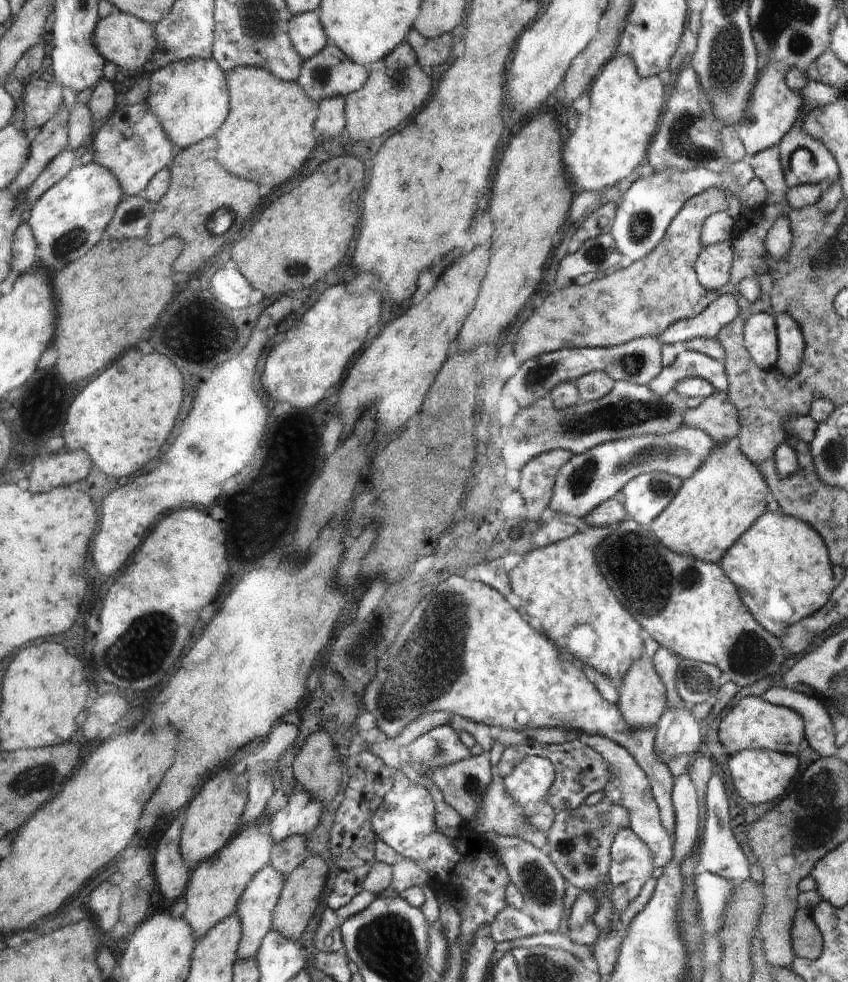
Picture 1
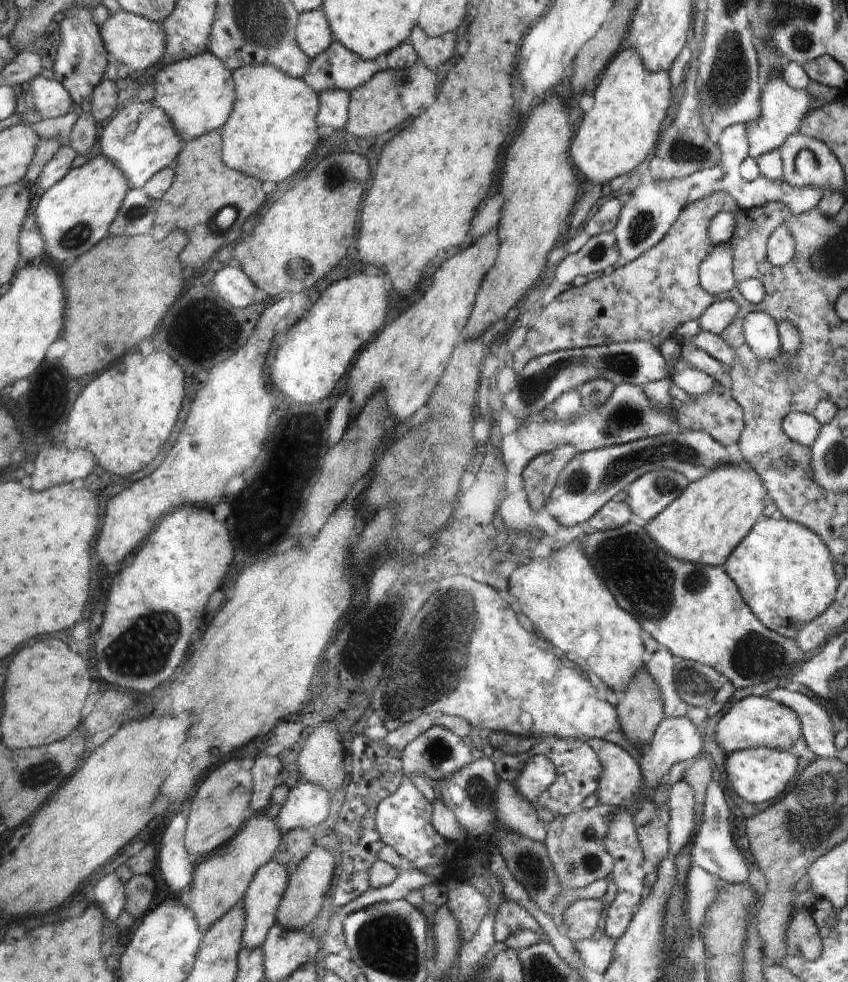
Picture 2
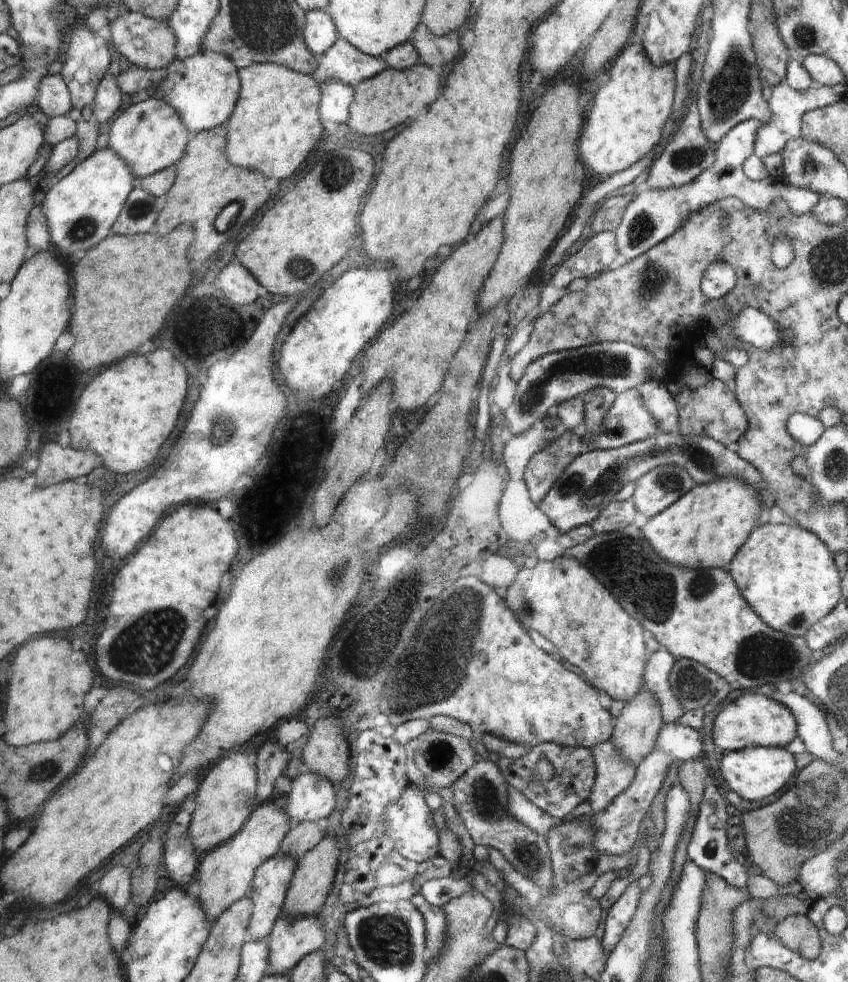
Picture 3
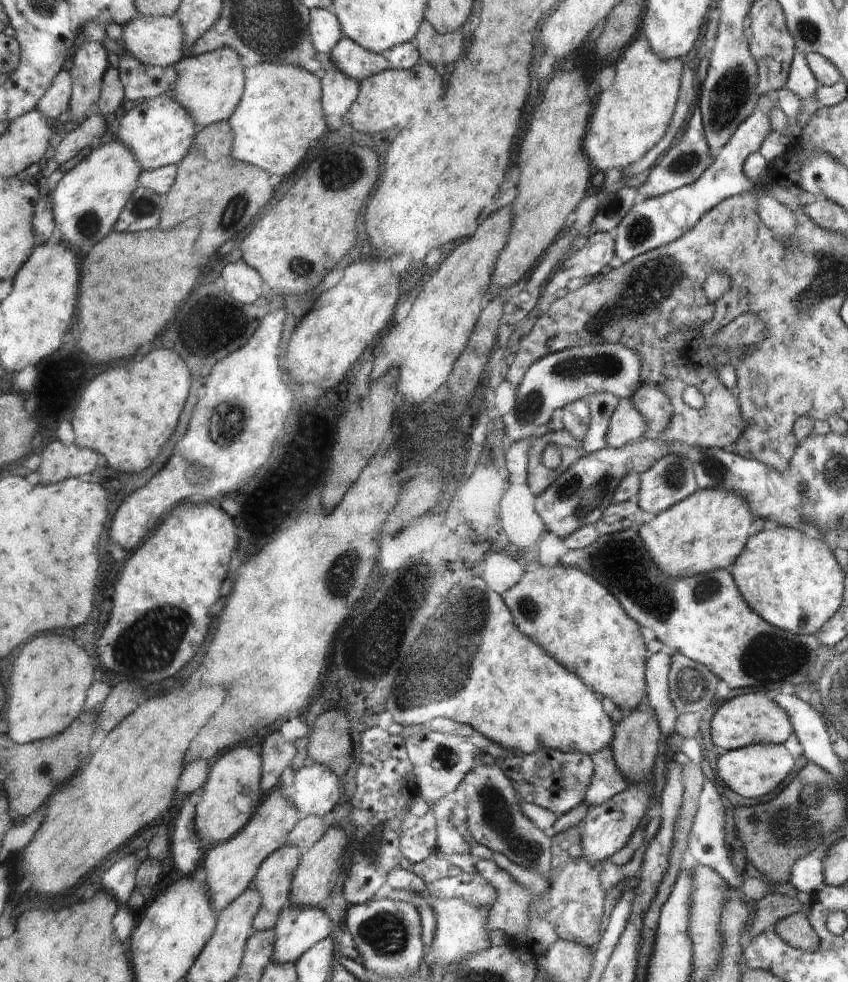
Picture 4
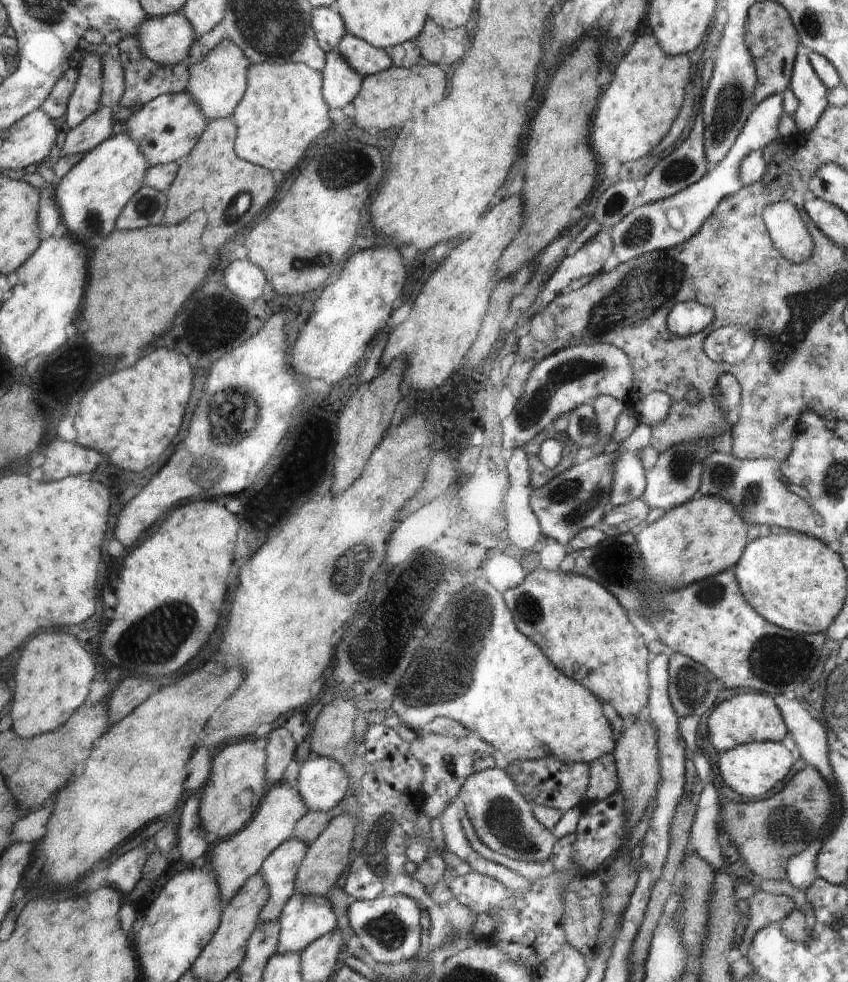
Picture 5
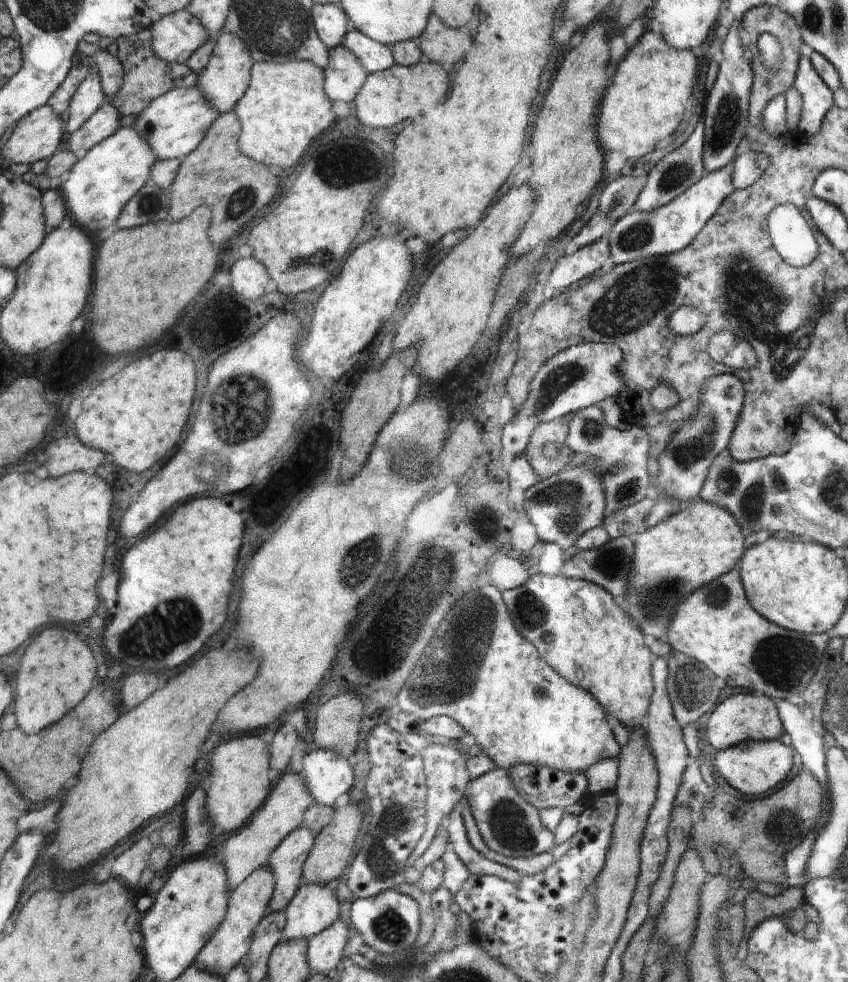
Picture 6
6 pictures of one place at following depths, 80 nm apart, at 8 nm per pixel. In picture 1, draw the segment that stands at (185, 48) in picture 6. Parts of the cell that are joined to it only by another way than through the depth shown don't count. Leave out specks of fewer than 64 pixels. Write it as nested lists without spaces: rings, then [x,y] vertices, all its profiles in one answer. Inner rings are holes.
[[[114,9],[106,18],[102,17],[96,26],[95,45],[104,58],[114,62],[119,68],[137,73],[155,56],[156,50],[159,49],[159,39],[151,23]]]

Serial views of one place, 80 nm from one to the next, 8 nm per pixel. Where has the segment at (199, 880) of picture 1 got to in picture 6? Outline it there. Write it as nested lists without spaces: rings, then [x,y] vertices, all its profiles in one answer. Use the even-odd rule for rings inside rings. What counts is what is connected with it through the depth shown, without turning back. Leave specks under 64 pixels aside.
[[[287,770],[277,778],[276,788],[272,790],[268,801],[252,816],[252,822],[232,834],[220,848],[218,857],[228,874],[229,885],[234,890],[243,884],[256,869],[267,865],[275,850],[296,830],[303,825],[307,810],[315,805],[315,798],[308,792],[307,784],[299,773]]]

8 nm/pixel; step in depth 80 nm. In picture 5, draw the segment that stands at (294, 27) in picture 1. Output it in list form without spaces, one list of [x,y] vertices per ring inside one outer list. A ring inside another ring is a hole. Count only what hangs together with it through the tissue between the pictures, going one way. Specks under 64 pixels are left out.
[[[316,7],[311,19],[314,21],[316,42],[324,52],[335,51],[348,34],[342,16],[335,7]]]

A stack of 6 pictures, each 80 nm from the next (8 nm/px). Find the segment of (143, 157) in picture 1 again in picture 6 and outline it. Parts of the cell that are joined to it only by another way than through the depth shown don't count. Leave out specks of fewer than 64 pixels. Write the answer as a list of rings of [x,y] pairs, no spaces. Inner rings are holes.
[[[198,86],[190,88],[173,89],[169,93],[156,98],[138,117],[130,120],[136,132],[152,147],[152,154],[157,160],[183,160],[188,154],[193,153],[207,137],[207,131],[219,117]]]

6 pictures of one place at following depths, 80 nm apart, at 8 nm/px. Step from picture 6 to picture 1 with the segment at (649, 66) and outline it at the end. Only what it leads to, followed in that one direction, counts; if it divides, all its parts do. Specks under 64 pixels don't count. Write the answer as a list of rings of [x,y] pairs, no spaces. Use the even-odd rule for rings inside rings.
[[[629,54],[616,55],[608,62],[596,78],[592,90],[589,90],[590,108],[580,114],[576,130],[570,134],[564,146],[564,164],[570,172],[570,178],[584,190],[602,190],[606,186],[612,186],[626,178],[638,166],[642,164],[642,158],[648,150],[648,144],[652,136],[656,134],[656,124],[664,108],[664,84],[658,75],[650,78],[639,74],[634,59]]]

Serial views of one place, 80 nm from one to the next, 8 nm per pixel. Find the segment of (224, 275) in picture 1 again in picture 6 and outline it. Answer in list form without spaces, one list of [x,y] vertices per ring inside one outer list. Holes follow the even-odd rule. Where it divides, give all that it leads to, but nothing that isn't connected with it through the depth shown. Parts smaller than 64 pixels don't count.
[[[238,258],[238,262],[232,264],[230,274],[232,274],[234,292],[252,300],[258,300],[266,292],[266,286],[270,282],[266,268],[254,258],[242,260]]]

